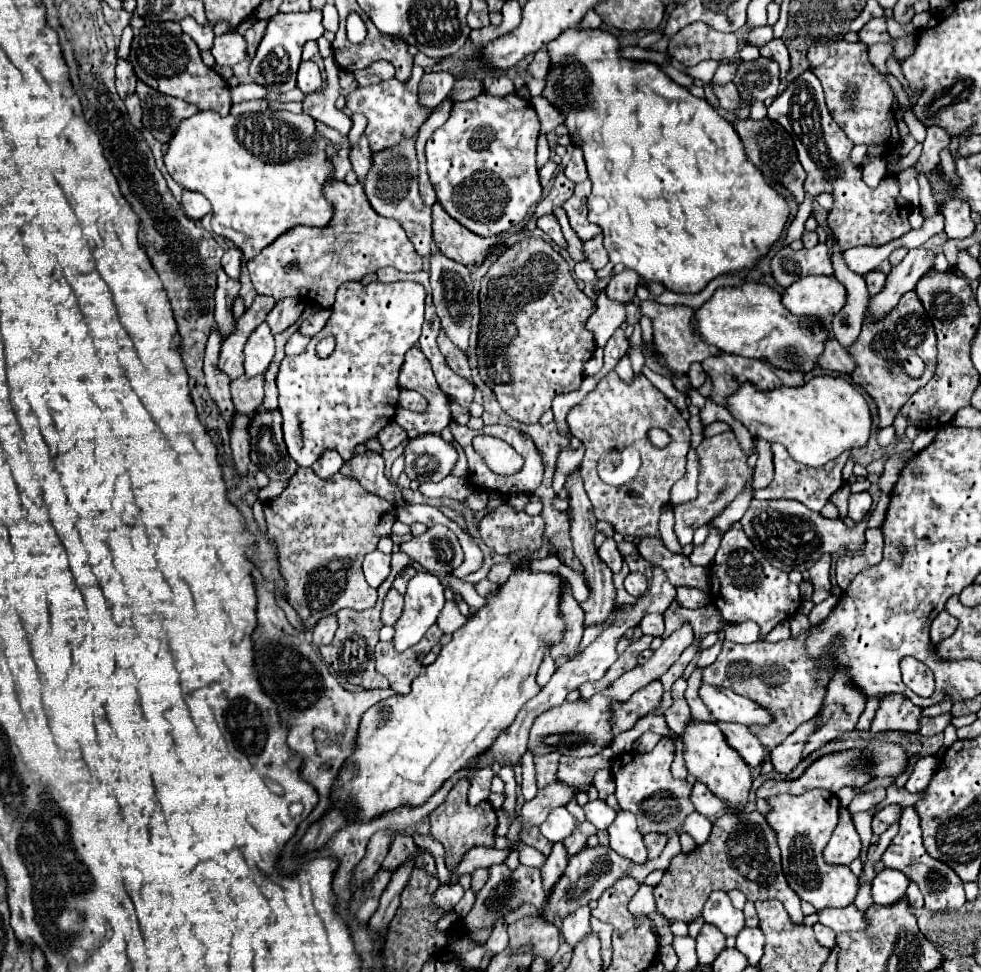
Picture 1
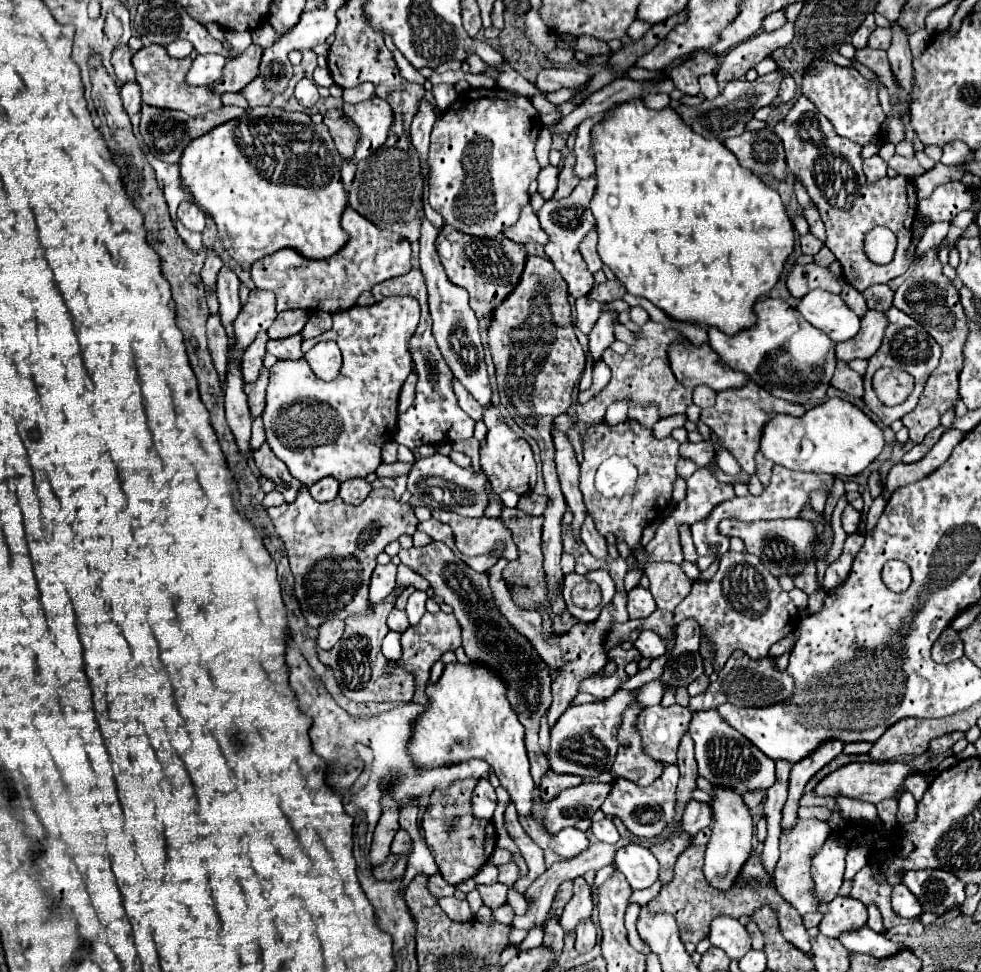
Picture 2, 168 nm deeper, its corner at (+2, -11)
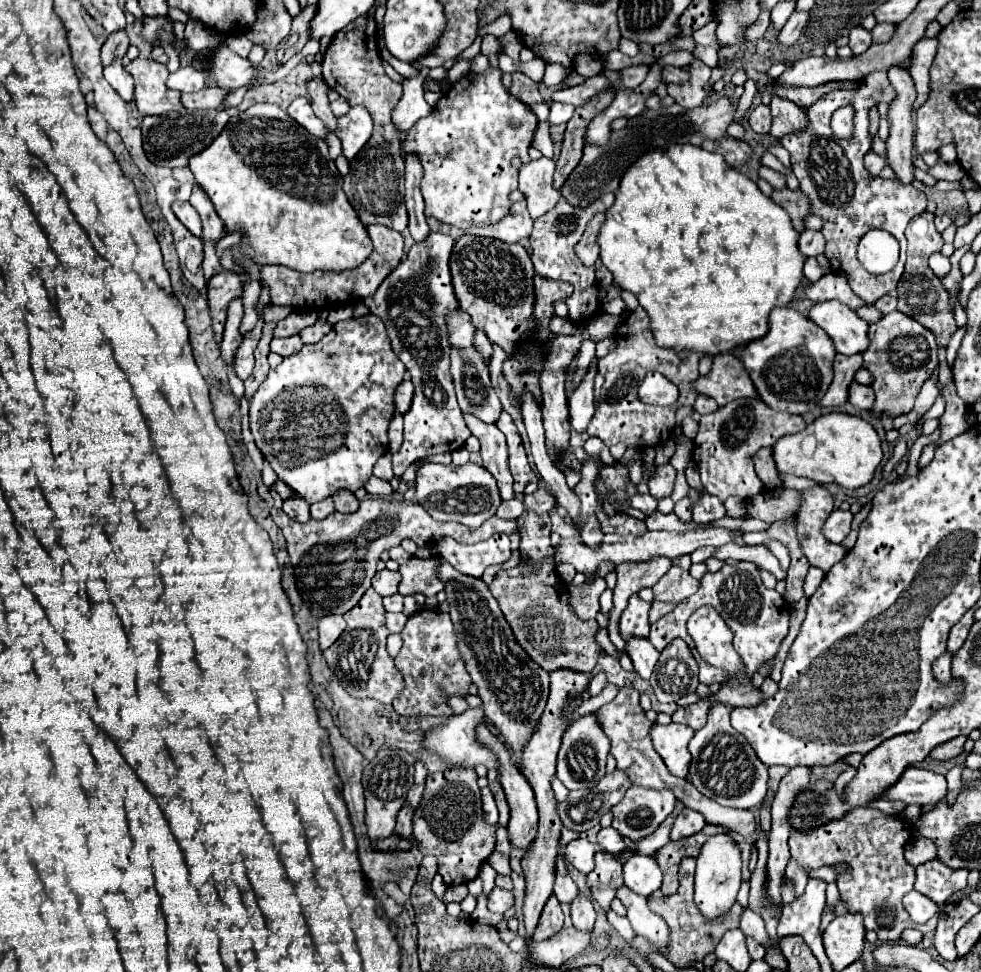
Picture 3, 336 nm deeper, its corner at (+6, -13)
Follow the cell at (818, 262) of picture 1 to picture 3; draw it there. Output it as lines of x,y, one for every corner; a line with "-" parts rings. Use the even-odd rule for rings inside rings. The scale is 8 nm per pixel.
833,272
825,274
817,282
807,282
805,296
813,302
823,302
823,300
833,300
835,298
835,300
847,304
853,310
863,306
861,298
851,292
851,288
847,284
847,278
841,278
841,274
833,274

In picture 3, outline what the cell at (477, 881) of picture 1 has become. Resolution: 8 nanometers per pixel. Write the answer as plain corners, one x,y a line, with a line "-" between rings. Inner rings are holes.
493,888
487,900
487,906
491,912
507,912
513,906
513,894
503,888

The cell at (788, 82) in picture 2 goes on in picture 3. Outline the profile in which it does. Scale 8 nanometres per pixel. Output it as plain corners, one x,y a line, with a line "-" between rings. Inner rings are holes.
771,98
769,108
773,114
773,126
769,134
775,138
781,138
789,132
797,132
807,126
805,112
795,102
789,102
787,98

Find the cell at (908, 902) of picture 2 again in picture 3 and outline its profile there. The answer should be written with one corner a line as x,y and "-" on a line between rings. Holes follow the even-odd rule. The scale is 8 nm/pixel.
915,890
905,894
903,906
905,906
907,914
913,918
913,922
919,922
919,924
925,924
937,912
937,904
931,902
929,898
925,898
923,894
917,894

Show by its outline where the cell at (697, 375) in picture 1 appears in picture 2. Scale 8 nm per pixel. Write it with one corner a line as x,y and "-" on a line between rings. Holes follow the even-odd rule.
701,386
701,388
693,390
693,404
697,404
699,408
709,408
709,406
715,404
715,396
717,394
711,388

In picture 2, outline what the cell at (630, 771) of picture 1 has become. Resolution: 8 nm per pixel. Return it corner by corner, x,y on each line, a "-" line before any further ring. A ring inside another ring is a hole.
673,764
663,766
665,772
661,778
657,778
651,786
637,786
629,784
629,780
617,780
613,786
613,792
607,796
605,804
601,810
607,816
617,816
621,822
627,826
627,830
639,838
653,838
669,824
675,816
675,790
677,790
677,780
679,780
679,768

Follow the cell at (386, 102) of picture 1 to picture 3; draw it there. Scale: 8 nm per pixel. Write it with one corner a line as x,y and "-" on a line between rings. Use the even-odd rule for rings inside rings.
353,106
345,116
339,118
335,134
343,144
343,156
351,160
373,134
373,118
369,118
369,112
365,108

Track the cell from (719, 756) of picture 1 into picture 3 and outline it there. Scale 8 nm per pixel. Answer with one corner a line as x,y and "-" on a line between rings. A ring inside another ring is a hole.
715,834
711,836
697,856
697,870
694,879
694,901
697,902
701,914
709,920
725,914
737,900
737,892
741,886
741,866
743,856
739,844
731,834

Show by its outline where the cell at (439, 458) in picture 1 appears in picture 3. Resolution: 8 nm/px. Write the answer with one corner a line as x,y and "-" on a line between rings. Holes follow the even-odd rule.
467,462
465,466
423,464
415,478
415,498
435,520
455,520
469,528
479,528
501,504
497,482
493,482
493,476
483,466
473,462

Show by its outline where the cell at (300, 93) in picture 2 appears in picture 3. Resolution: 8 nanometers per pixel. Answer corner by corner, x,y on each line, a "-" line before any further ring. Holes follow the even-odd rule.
297,96
291,106
287,108
289,116
295,118
297,124
301,124
305,130
309,130
313,136
321,138
323,140
323,134
327,132
325,124
313,114
313,108
309,106
309,98
303,98
303,96

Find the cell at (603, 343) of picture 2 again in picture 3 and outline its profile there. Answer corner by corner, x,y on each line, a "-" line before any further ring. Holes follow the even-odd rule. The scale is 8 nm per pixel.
597,358
591,360
581,384
569,396
571,428
577,432
587,430
587,424
595,412
595,406
593,406
593,380
595,380
595,376
597,376

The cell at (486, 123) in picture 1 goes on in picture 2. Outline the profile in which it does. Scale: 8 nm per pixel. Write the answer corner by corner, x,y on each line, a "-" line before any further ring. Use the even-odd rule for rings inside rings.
469,88
461,92
455,104
451,104
433,124
429,152
431,208
439,212
449,226
471,236
493,238
501,230
513,226
513,222
517,222
519,210
529,204
527,188
541,170
533,152
539,132
541,118
529,98
515,92
505,92
501,88

